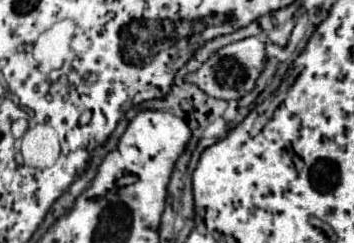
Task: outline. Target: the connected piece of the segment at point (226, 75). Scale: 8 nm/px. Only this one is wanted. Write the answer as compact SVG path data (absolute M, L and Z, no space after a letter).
M246 37L242 41L230 43L216 51L198 71L196 71L196 85L216 99L242 99L246 93L250 93L256 85L256 79L260 77L266 61L268 61L266 45L258 37Z

